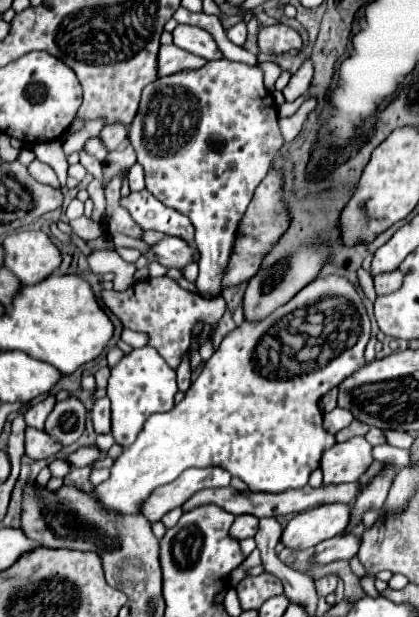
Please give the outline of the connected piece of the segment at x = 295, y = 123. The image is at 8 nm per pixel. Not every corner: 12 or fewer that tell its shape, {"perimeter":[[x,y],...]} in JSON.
{"perimeter":[[309,99],[291,117],[281,117],[279,127],[285,143],[299,135],[307,115],[315,109]]}

